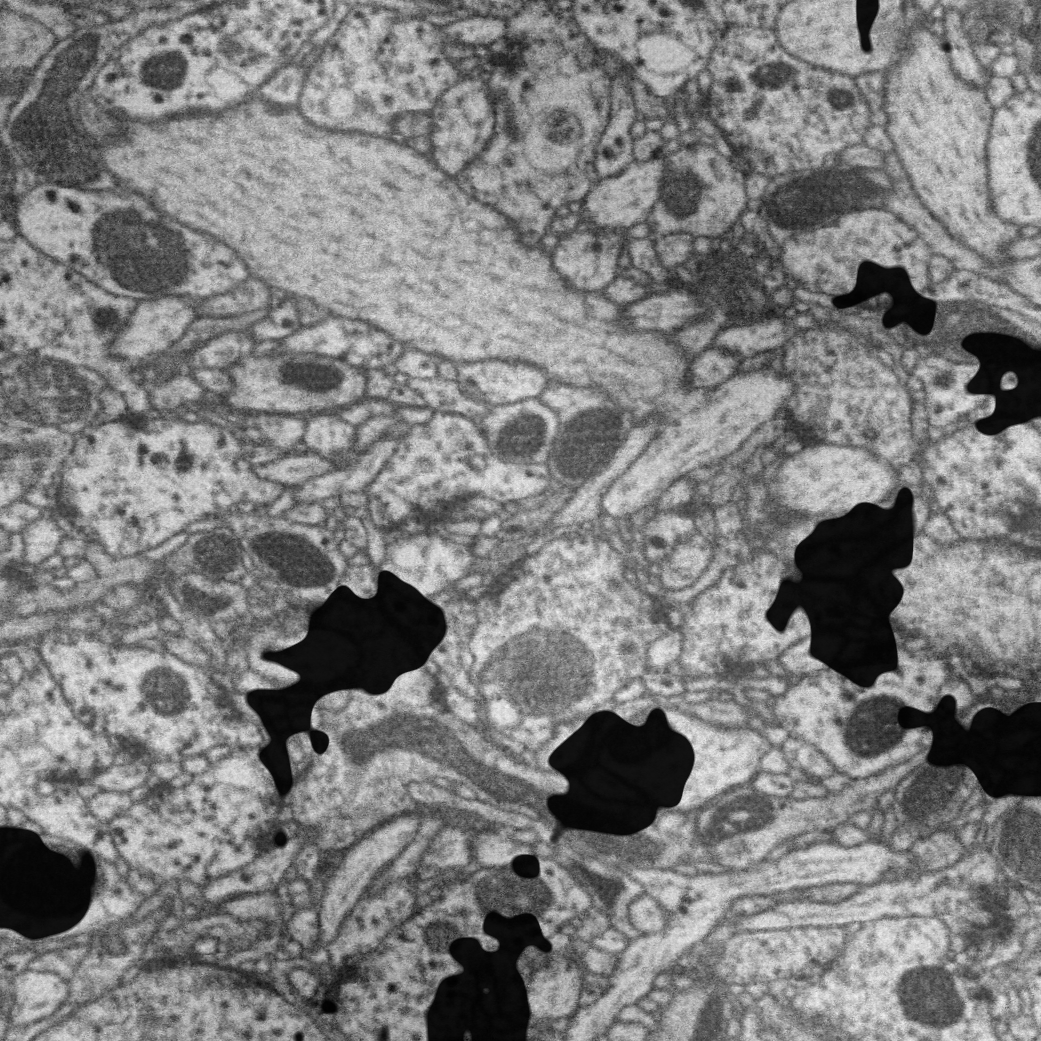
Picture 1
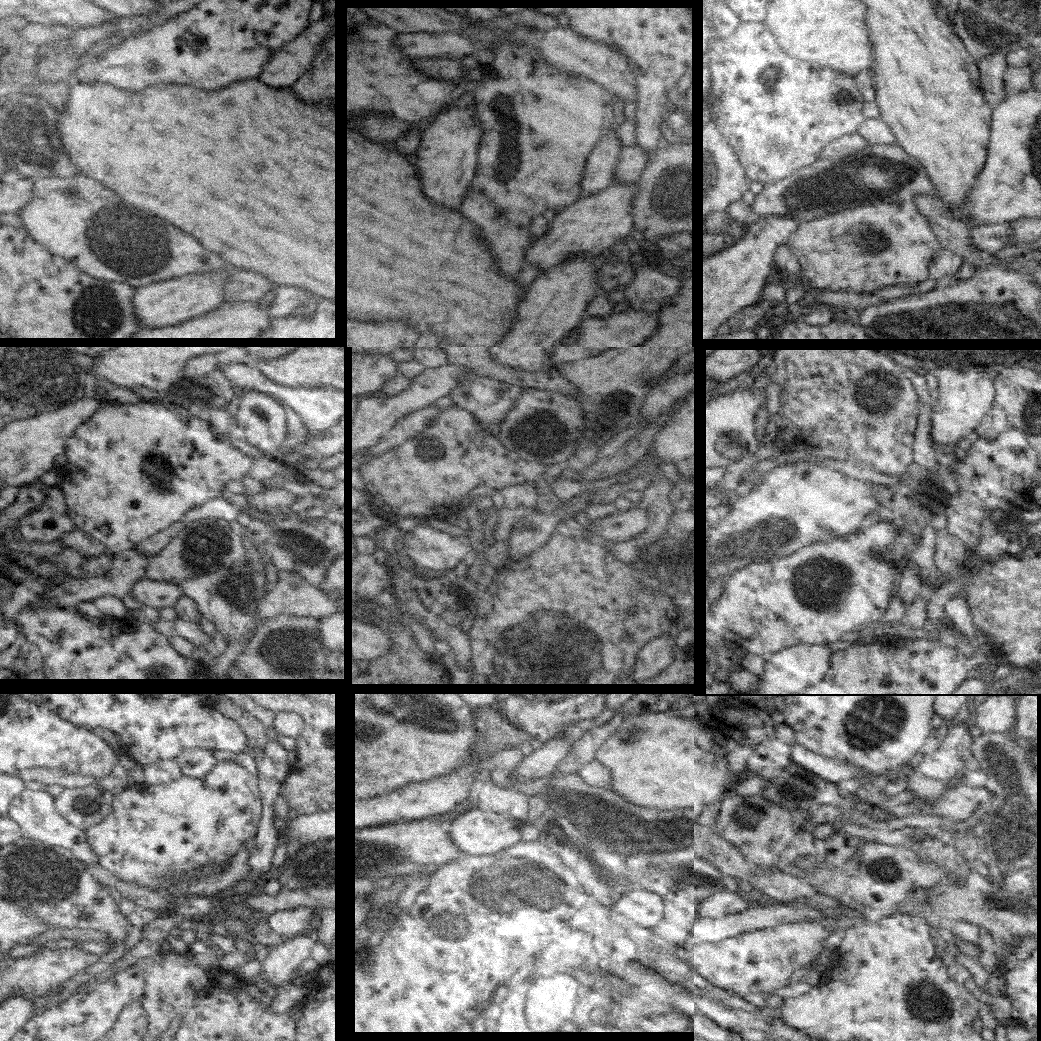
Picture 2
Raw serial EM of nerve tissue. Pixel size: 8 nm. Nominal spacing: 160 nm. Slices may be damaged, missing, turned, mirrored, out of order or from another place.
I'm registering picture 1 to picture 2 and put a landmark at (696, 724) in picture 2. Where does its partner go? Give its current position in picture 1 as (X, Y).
(701, 723)

